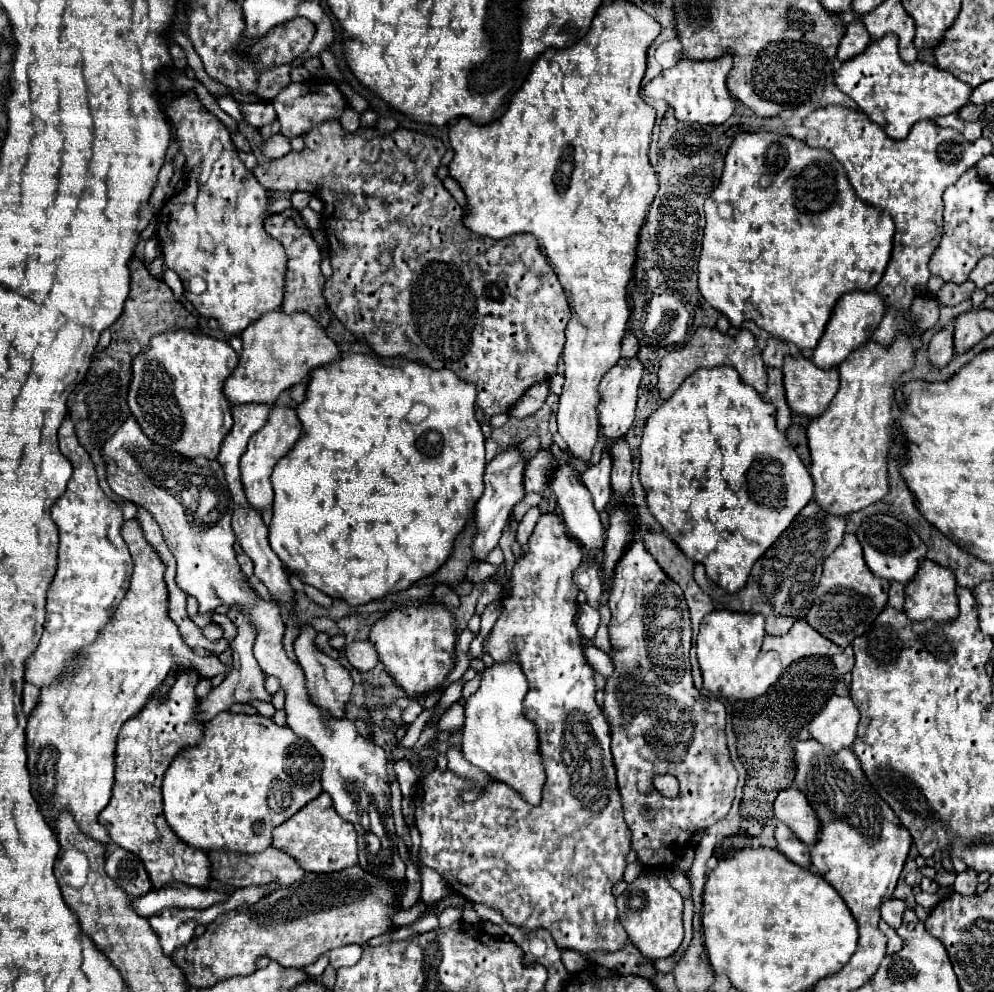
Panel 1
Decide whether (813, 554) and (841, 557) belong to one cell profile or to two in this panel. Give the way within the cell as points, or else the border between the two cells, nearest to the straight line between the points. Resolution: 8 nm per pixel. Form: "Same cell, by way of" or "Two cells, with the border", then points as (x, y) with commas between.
Two cells, with the border (805, 618), (815, 600), (816, 588), (821, 580), (823, 561), (843, 542), (846, 534)

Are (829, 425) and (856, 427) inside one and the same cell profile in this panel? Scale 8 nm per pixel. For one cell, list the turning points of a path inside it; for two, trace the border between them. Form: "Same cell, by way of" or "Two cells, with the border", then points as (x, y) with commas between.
Same cell, by way of (830, 433), (842, 432)

